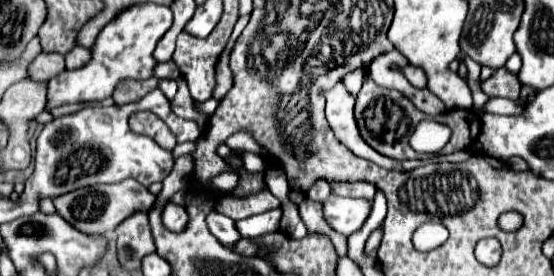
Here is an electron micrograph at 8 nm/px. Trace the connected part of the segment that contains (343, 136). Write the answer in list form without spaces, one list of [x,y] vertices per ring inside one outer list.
[[[338,82],[326,94],[326,120],[328,120],[334,136],[350,152],[386,168],[386,170],[408,172],[408,170],[414,170],[414,168],[426,164],[426,160],[392,160],[388,156],[378,154],[372,146],[368,146],[358,132],[358,126],[356,126],[356,120],[354,120],[354,96],[346,90],[344,82]]]

